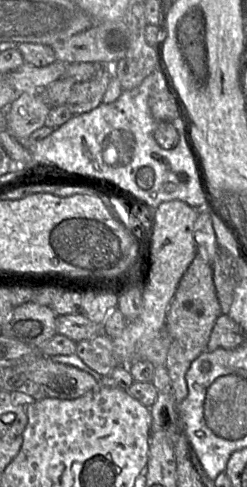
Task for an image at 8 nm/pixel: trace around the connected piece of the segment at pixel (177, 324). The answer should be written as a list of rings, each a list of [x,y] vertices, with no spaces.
[[[197,253],[179,282],[168,307],[165,321],[165,329],[170,337],[165,365],[171,380],[176,409],[177,404],[180,404],[188,395],[186,372],[191,363],[206,350],[212,328],[221,314],[221,307],[213,283],[211,264]]]

